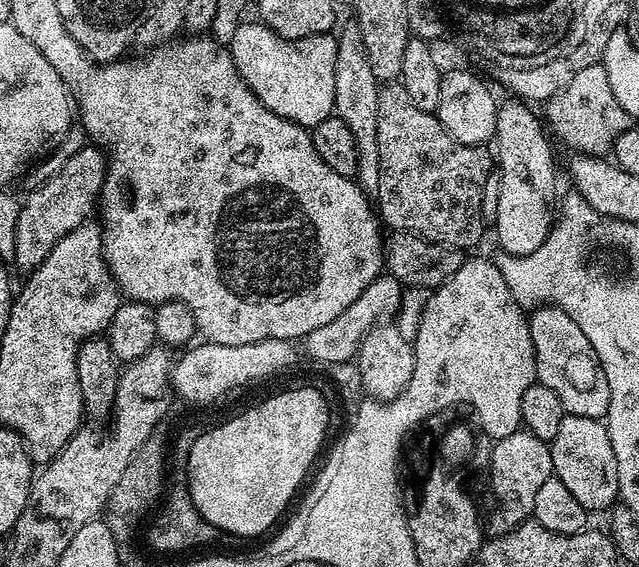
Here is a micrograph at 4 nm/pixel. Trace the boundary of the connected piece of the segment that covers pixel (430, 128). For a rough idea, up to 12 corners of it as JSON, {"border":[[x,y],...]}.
{"border":[[378,92],[376,210],[469,251],[492,169],[404,92]]}

